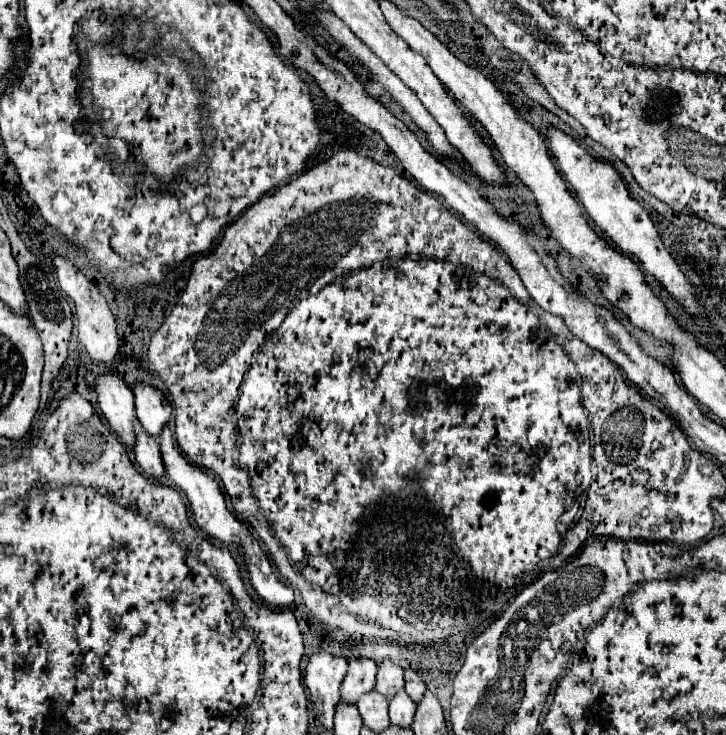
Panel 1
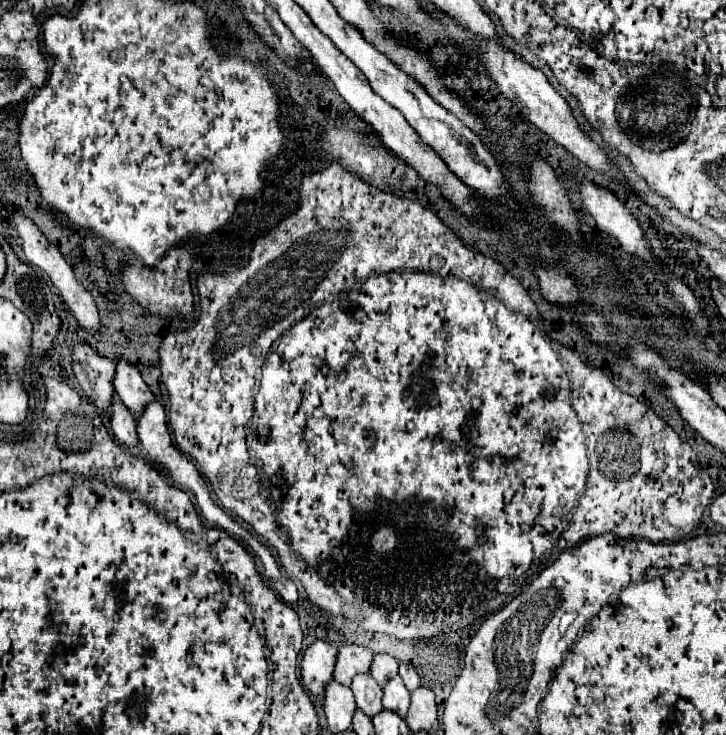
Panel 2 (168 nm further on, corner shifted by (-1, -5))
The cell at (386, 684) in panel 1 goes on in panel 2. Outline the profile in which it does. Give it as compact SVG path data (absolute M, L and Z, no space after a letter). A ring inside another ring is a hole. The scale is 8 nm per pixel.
M376 653L372 659L372 669L370 673L374 675L376 681L380 681L380 685L386 685L390 677L398 675L398 661L392 655L386 653Z

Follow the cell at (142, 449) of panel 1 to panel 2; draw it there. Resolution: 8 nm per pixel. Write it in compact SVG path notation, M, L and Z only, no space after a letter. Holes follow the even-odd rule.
M120 399L112 401L110 425L112 425L112 433L116 435L116 439L120 443L124 443L130 451L134 451L140 445L138 435L136 435L136 421L134 421L132 413L128 411L128 407Z

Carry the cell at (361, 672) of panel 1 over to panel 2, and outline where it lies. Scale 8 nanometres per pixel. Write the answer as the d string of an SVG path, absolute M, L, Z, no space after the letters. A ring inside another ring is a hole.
M342 645L338 649L338 657L336 657L336 669L334 669L334 681L342 683L342 685L350 685L352 677L356 673L364 673L370 669L374 653L366 647L360 645Z

